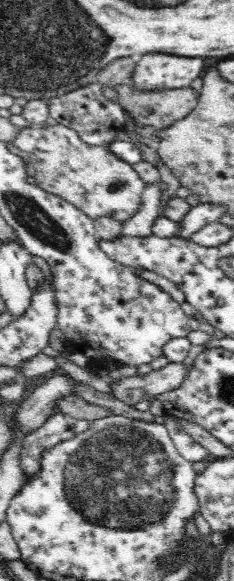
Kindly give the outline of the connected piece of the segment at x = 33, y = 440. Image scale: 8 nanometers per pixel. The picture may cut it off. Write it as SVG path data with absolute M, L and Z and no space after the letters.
M54 411L41 426L25 434L19 442L18 452L18 465L23 483L32 482L41 472L41 456L45 450L85 430L88 424L89 421L73 418L61 411Z

